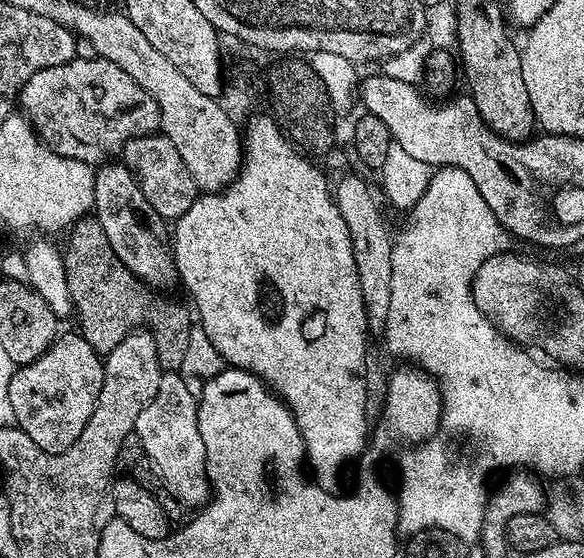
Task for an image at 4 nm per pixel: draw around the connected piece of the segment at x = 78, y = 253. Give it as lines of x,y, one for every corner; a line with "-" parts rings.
86,217
77,220
72,227
68,228
68,235
69,240
66,241
65,247
63,243
63,258
65,260
65,272
67,273
67,289
71,293
75,319
81,322
79,333
98,353
108,353
111,349
115,349
115,345
119,345
119,341
123,341
123,337
127,337
132,331
138,330
144,324
141,322
149,315
150,288
146,287
140,279
137,279
135,273
131,273
131,269
127,269
127,265
123,265
123,261
119,261
119,257
115,257
115,249
111,249
111,241
107,241
107,233
103,233
103,225
99,225
99,221
95,217

